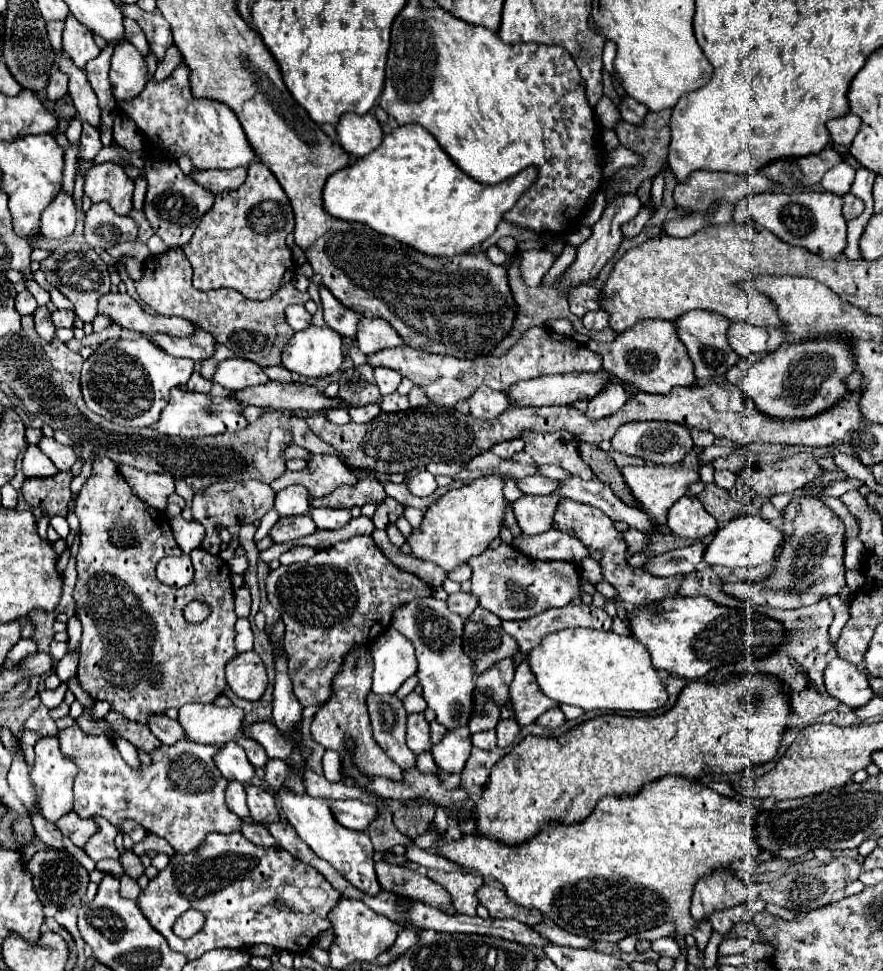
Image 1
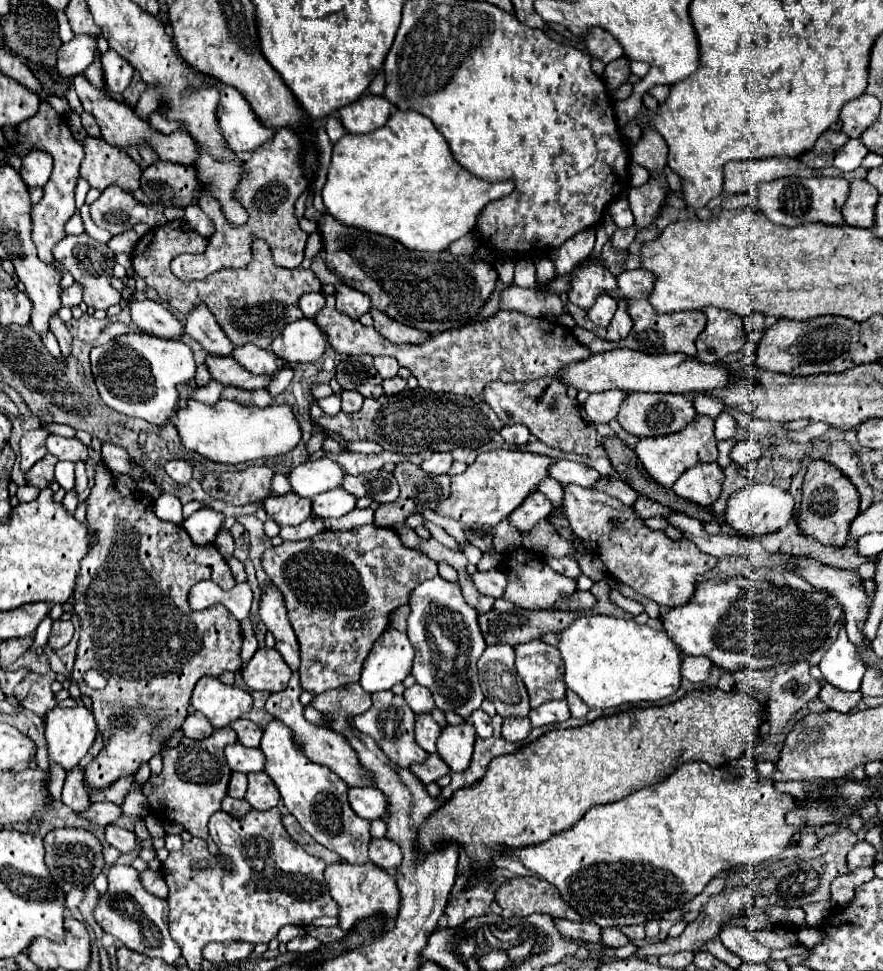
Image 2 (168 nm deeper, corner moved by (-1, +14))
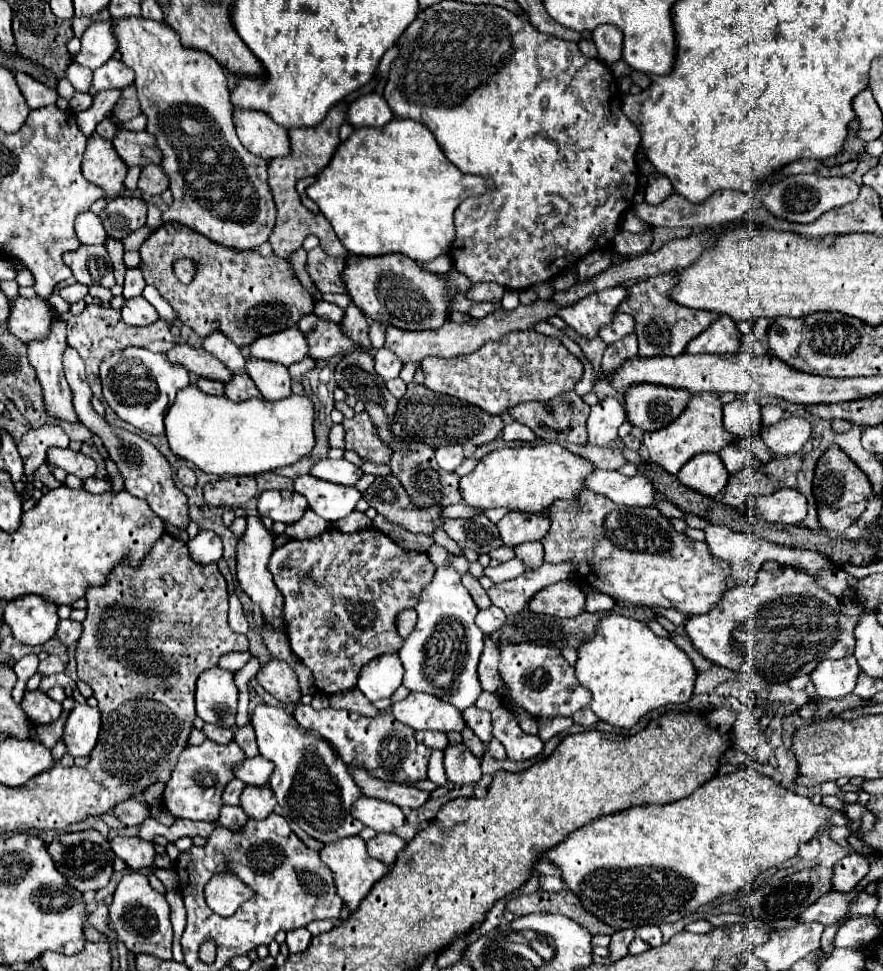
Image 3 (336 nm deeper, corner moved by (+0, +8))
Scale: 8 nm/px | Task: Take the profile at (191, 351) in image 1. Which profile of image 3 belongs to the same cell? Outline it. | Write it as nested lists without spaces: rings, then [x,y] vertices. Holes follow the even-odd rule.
[[[144,296],[126,298],[120,314],[122,314],[122,320],[132,326],[148,326],[158,320],[156,308]]]

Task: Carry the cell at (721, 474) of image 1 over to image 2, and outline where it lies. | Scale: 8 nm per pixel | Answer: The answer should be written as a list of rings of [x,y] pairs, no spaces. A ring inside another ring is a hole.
[[[737,442],[731,450],[731,462],[737,466],[747,466],[749,462],[759,458],[759,444],[757,442]]]

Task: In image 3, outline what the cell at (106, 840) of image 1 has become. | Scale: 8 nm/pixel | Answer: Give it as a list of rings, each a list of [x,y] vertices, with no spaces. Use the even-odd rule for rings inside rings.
[[[116,836],[114,840],[110,840],[110,846],[116,852],[116,856],[122,858],[132,870],[148,868],[148,866],[154,864],[156,850],[154,850],[152,842],[146,842],[146,840],[140,840],[140,838]]]

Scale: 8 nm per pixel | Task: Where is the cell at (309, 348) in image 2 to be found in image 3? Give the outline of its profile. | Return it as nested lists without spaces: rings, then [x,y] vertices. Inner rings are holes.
[[[288,328],[264,338],[256,338],[256,342],[252,342],[252,346],[248,346],[244,352],[248,360],[272,360],[290,366],[294,362],[300,362],[308,354],[308,344],[300,330]]]

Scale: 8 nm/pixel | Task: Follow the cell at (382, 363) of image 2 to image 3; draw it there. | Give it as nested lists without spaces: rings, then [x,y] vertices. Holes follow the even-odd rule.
[[[382,348],[374,354],[376,360],[376,372],[384,378],[384,380],[392,380],[398,378],[400,370],[402,370],[402,362],[396,358],[396,354],[392,354],[388,348]]]

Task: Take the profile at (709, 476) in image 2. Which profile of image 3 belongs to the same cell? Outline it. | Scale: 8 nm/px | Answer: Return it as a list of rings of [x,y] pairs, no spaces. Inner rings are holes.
[[[698,454],[680,468],[678,478],[684,486],[716,498],[728,484],[728,470],[718,454]]]

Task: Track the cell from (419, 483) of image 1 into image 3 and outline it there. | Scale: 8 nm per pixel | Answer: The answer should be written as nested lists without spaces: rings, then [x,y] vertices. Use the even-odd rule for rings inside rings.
[[[460,444],[456,446],[438,446],[436,448],[436,462],[442,470],[456,470],[464,460],[464,450]]]

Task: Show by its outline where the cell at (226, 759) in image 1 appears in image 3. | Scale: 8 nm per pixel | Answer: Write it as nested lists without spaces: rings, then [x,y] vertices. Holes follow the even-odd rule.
[[[256,756],[256,758],[246,758],[242,764],[234,766],[234,776],[238,780],[244,780],[244,784],[268,786],[272,770],[274,770],[274,766],[270,760]]]

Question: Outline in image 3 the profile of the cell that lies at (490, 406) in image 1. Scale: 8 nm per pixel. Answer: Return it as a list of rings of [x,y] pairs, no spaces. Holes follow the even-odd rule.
[[[576,392],[560,394],[558,398],[552,398],[548,402],[526,402],[510,408],[510,416],[524,426],[528,426],[538,438],[546,442],[558,442],[558,444],[586,444],[586,420],[590,414],[590,406],[582,402],[582,398]]]

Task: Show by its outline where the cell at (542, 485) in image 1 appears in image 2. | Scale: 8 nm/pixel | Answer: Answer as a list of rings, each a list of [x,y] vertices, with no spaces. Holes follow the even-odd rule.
[[[557,460],[549,466],[549,476],[561,484],[579,484],[579,486],[593,486],[601,474],[587,468],[581,462],[569,462],[569,460]]]

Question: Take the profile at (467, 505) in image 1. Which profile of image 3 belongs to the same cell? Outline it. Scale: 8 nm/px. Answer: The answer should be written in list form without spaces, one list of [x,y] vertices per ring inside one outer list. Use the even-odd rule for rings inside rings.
[[[546,442],[540,446],[506,446],[502,450],[494,450],[490,452],[486,458],[480,460],[480,464],[474,468],[474,472],[470,472],[468,476],[460,478],[460,492],[462,498],[476,508],[488,510],[488,508],[510,508],[510,510],[520,510],[520,512],[540,512],[542,508],[550,506],[554,500],[576,500],[580,490],[586,490],[584,480],[588,474],[592,474],[596,466],[588,460],[582,458],[578,454],[568,452],[564,446],[556,444],[556,442]]]

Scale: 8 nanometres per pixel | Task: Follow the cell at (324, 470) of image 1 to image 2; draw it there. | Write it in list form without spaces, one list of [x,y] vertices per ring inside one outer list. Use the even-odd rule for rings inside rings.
[[[343,450],[339,454],[335,452],[327,452],[323,458],[329,460],[337,460],[337,464],[341,464],[345,468],[347,474],[367,474],[371,470],[379,470],[383,468],[387,462],[399,464],[405,460],[411,460],[413,464],[419,464],[423,458],[419,454],[397,454],[397,452],[381,452],[381,454],[355,454],[349,450]]]

